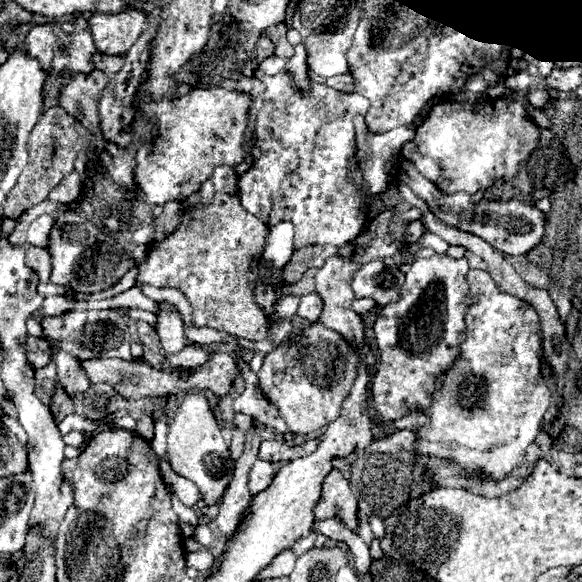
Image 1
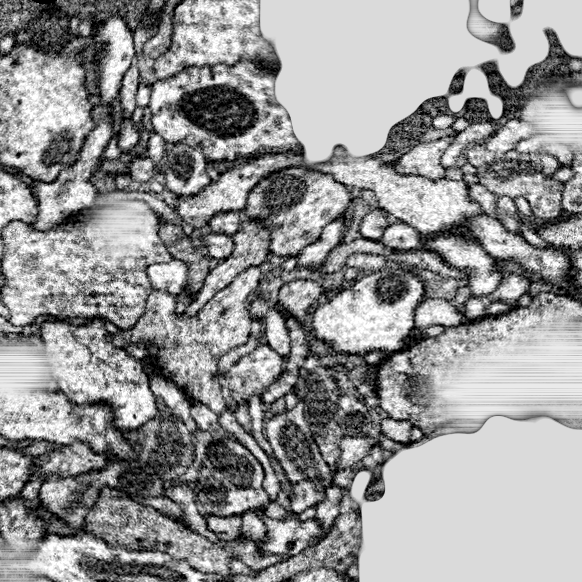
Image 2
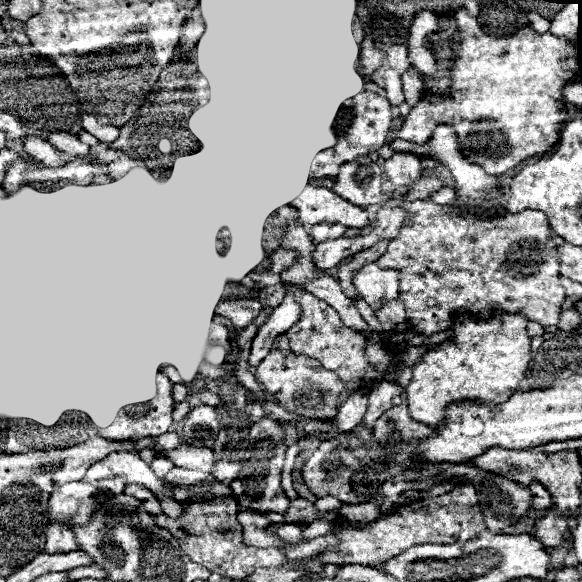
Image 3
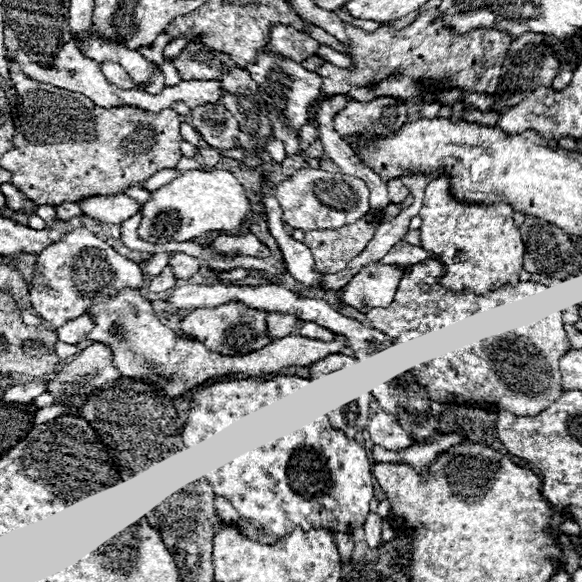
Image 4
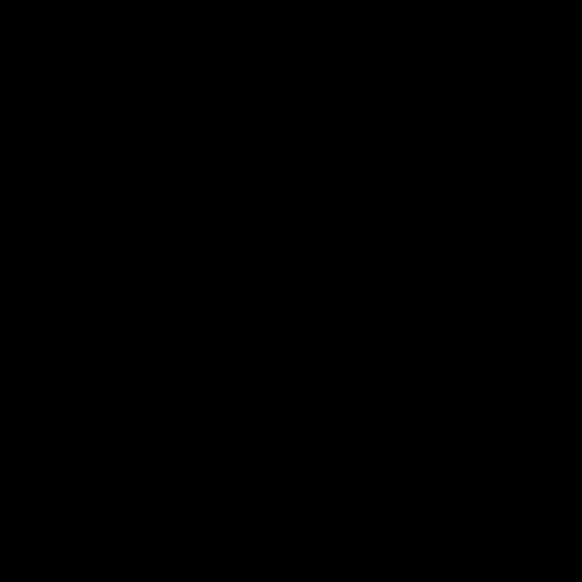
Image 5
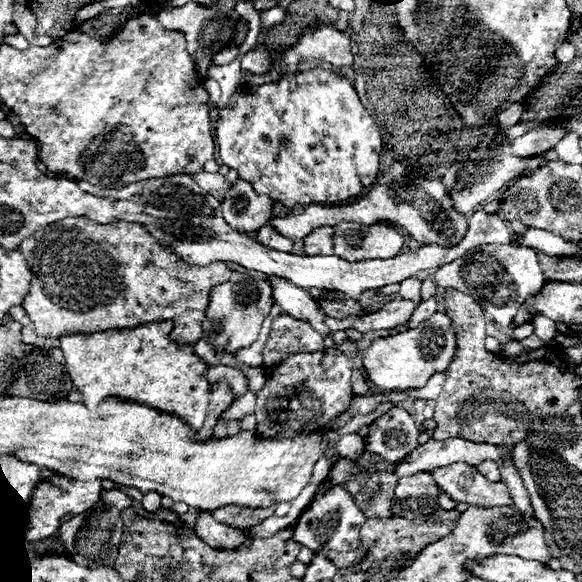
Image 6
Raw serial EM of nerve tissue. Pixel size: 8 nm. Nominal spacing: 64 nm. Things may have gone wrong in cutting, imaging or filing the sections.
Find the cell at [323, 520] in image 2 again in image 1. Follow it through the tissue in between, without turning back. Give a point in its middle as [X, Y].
[38, 352]

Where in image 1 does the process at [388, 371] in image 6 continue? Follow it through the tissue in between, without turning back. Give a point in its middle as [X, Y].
[195, 448]

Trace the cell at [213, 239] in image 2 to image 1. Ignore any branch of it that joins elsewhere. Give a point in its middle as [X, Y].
[288, 306]

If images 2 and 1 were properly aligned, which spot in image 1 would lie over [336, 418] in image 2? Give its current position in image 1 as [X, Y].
[107, 385]

